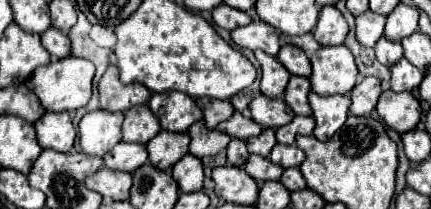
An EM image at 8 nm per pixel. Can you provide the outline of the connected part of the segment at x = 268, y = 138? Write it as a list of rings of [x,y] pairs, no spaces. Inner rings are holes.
[[[268,128],[268,130],[262,130],[262,134],[254,136],[254,138],[248,138],[246,140],[248,144],[248,152],[250,154],[258,154],[258,156],[270,156],[270,150],[274,148],[276,144],[276,136],[274,136],[274,130]]]

